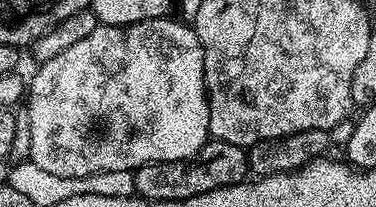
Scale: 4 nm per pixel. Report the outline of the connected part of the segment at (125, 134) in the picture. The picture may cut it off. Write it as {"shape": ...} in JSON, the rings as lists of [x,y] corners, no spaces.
{"shape":[[[174,16],[158,17],[132,25],[99,25],[90,35],[85,35],[85,39],[73,43],[73,47],[68,47],[66,51],[61,51],[61,55],[42,62],[38,68],[35,78],[30,78],[29,92],[25,97],[25,108],[29,111],[29,131],[35,133],[29,160],[37,163],[37,167],[50,171],[52,175],[84,177],[101,171],[134,171],[154,161],[190,161],[209,140],[209,103],[203,48],[194,28]]]}

